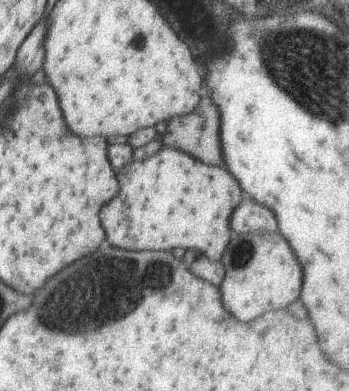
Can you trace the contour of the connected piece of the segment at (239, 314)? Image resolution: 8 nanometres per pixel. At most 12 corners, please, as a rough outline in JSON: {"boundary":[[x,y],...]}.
{"boundary":[[232,232],[223,307],[239,321],[297,301],[301,265],[279,233]]}

